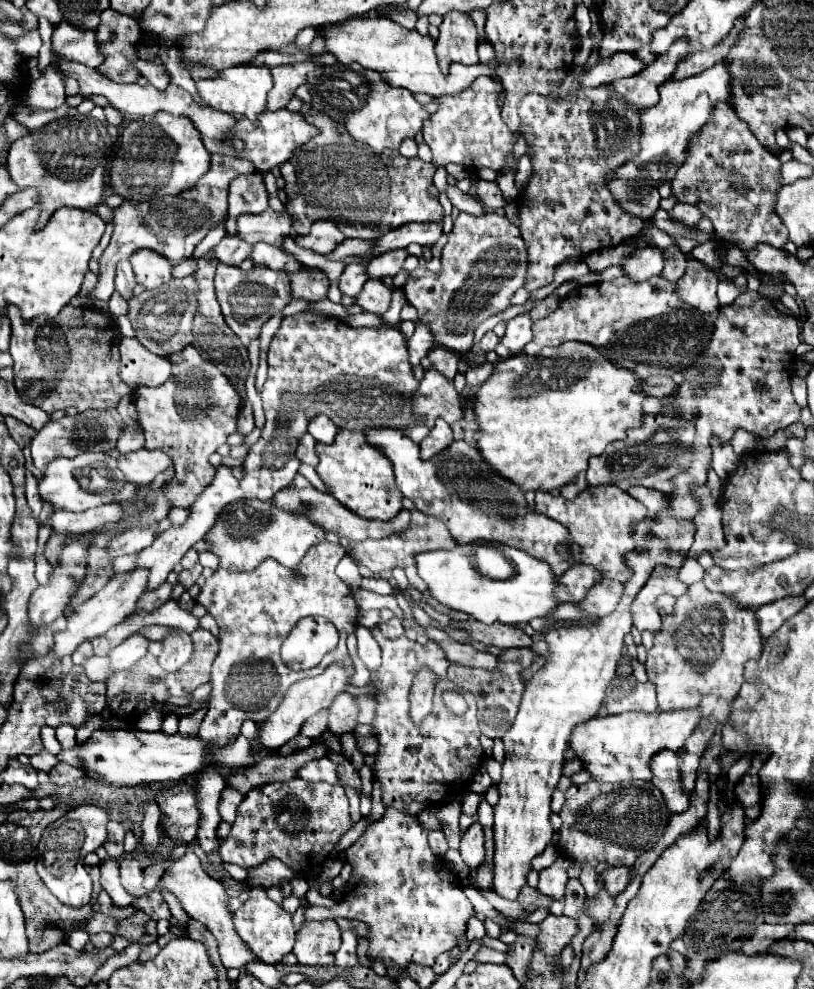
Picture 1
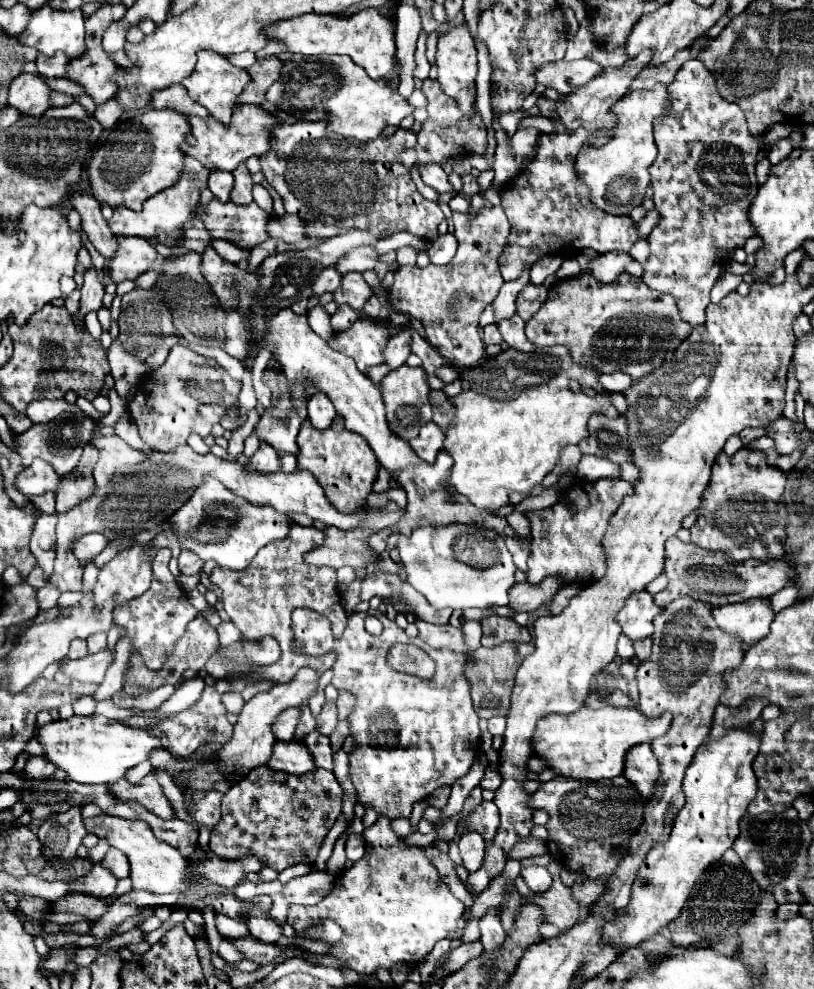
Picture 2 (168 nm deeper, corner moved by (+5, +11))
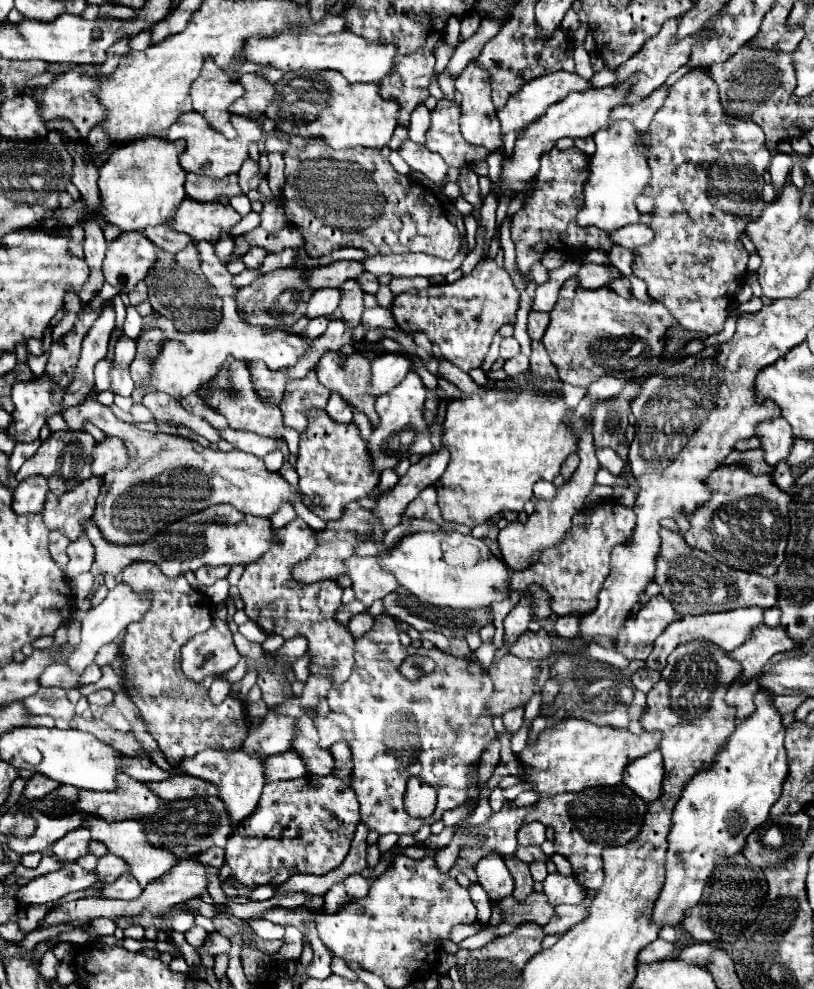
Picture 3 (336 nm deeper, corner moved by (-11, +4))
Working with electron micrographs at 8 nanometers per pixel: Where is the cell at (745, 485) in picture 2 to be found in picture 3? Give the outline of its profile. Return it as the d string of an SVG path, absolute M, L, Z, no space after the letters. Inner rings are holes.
M742 463L720 467L708 477L708 485L714 497L690 517L692 529L684 533L686 543L722 559L734 569L772 577L786 555L790 531L788 505L792 497L774 483L772 475L754 475Z

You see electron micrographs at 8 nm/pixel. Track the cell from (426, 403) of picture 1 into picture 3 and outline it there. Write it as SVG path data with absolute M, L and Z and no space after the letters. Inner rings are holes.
M410 371L400 385L396 385L392 391L376 399L376 411L380 415L380 427L372 431L372 437L368 441L370 453L374 457L374 465L378 471L392 469L402 457L410 455L426 455L432 451L430 441L430 425L424 417L424 401L426 401L428 387L422 383L418 373Z

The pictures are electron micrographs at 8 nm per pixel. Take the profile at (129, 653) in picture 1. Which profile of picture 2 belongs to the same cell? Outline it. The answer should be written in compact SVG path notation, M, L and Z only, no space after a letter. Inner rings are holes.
M104 650L100 654L88 654L86 658L80 660L66 660L60 668L72 680L100 684L104 680L104 672L108 666L110 666L110 652Z

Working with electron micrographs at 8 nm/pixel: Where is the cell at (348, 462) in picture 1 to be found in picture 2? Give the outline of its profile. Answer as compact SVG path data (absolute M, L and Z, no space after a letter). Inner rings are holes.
M336 416L332 426L326 430L316 430L310 420L304 420L296 442L300 448L298 468L310 470L314 474L318 484L324 488L326 498L338 512L358 512L360 504L364 504L372 492L378 474L378 460L368 442L360 434L346 430L342 416Z

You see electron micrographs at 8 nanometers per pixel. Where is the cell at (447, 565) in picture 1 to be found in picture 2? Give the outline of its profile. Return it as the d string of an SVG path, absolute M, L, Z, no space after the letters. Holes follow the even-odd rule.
M424 526L414 528L410 536L400 536L396 550L400 562L406 570L406 582L412 584L434 608L490 608L492 604L506 606L508 590L514 584L512 556L504 542L490 541L483 537L483 542L472 542L472 534L456 533L448 526ZM487 552L487 553L476 553ZM496 552L496 554L495 554Z

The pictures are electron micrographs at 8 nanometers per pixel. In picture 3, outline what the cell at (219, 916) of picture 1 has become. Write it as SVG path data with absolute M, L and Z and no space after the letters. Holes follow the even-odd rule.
M88 817L82 825L92 831L92 839L106 843L106 847L110 849L110 853L122 857L130 865L130 873L138 879L140 887L146 887L148 883L160 879L160 875L166 875L178 863L178 859L176 859L176 855L172 855L172 851L168 851L164 847L156 847L156 845L150 843L148 833L144 831L144 825L140 821L106 823L100 817Z

